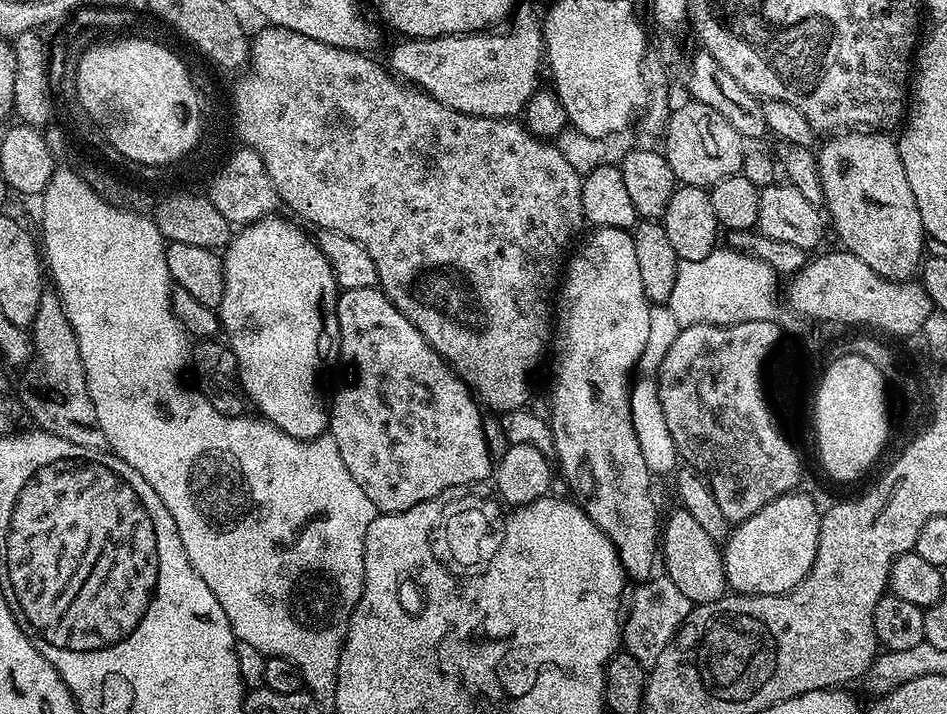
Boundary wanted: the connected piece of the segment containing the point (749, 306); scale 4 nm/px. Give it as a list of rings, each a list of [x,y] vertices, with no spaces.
[[[718,246],[702,262],[683,262],[676,269],[674,290],[667,308],[681,326],[690,324],[741,324],[747,320],[776,320],[776,281],[778,276],[770,265],[731,246]]]

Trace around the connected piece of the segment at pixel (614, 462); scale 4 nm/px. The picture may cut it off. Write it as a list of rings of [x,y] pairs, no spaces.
[[[596,228],[593,231],[593,236],[589,238],[588,241],[585,242],[584,245],[581,246],[580,249],[576,252],[576,257],[573,258],[572,261],[569,259],[567,261],[566,267],[562,272],[562,283],[558,288],[558,303],[554,308],[554,335],[550,340],[550,348],[554,353],[556,351],[556,373],[552,376],[552,416],[550,415],[550,425],[552,429],[552,438],[553,438],[553,446],[555,448],[554,454],[560,458],[560,464],[558,460],[558,466],[564,470],[564,476],[568,479],[568,484],[573,488],[574,491],[577,492],[580,497],[578,497],[579,503],[582,505],[584,509],[584,513],[588,515],[594,521],[598,527],[605,532],[610,538],[610,542],[616,548],[616,553],[618,554],[618,558],[620,559],[620,565],[624,567],[624,575],[627,577],[629,581],[634,580],[633,582],[641,582],[647,580],[649,577],[653,575],[654,569],[652,567],[657,567],[658,564],[658,545],[662,540],[662,524],[658,519],[656,521],[656,500],[652,497],[652,480],[654,480],[653,473],[648,471],[647,468],[647,458],[644,456],[642,452],[642,447],[639,446],[639,438],[636,436],[635,426],[632,424],[632,414],[631,414],[631,399],[630,399],[630,377],[633,375],[634,369],[637,367],[637,364],[640,360],[640,357],[643,355],[646,350],[646,342],[650,333],[650,314],[652,313],[652,309],[650,307],[650,301],[644,296],[644,287],[642,286],[642,270],[638,270],[638,258],[634,255],[634,242],[632,241],[632,232],[626,228]]]

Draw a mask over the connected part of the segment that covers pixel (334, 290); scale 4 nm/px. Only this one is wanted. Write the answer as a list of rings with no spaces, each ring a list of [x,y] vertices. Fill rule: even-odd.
[[[273,214],[270,216],[262,216],[258,220],[253,220],[250,224],[245,224],[239,229],[240,232],[229,239],[226,247],[222,252],[224,262],[224,293],[218,305],[218,315],[222,327],[223,335],[226,337],[226,343],[231,348],[234,358],[236,359],[235,371],[240,372],[239,387],[244,387],[243,395],[252,399],[252,404],[257,413],[263,419],[268,420],[274,426],[278,426],[278,430],[282,430],[286,434],[290,434],[299,440],[312,440],[315,436],[325,435],[326,429],[330,424],[330,412],[326,407],[326,400],[320,397],[320,388],[316,385],[316,375],[320,372],[324,360],[333,359],[334,353],[338,348],[340,339],[340,331],[338,330],[338,318],[336,317],[336,297],[338,295],[338,285],[336,283],[336,275],[332,272],[330,262],[326,258],[326,254],[322,254],[319,243],[315,239],[312,240],[299,228],[301,225],[295,219],[287,220],[281,214]]]

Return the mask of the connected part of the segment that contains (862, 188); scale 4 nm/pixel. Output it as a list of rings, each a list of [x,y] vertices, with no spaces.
[[[864,130],[859,136],[860,148],[856,148],[852,140],[828,138],[816,152],[816,165],[824,187],[826,216],[831,231],[833,228],[837,238],[844,243],[841,244],[843,251],[853,252],[862,258],[874,274],[887,280],[911,281],[926,252],[926,233],[922,226],[922,214],[918,214],[918,202],[914,202],[914,190],[910,190],[910,181],[906,178],[906,166],[902,166],[899,143],[880,130]]]

